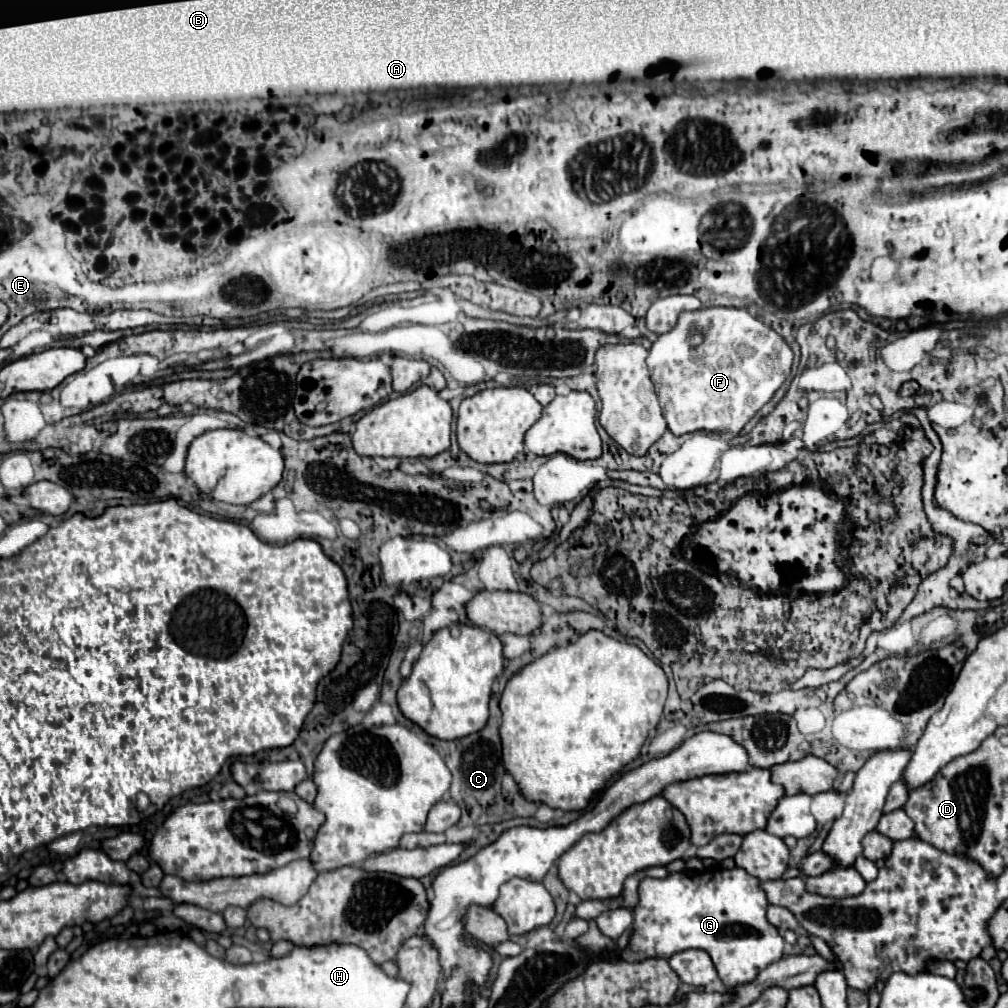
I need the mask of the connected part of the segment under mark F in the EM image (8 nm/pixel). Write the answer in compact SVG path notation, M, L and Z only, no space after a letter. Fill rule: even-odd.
M699 308L693 312L683 312L673 330L661 334L647 356L647 366L651 370L651 382L655 386L663 418L667 420L669 430L675 436L707 430L721 432L729 430L739 434L739 430L753 418L753 414L765 406L777 388L787 380L791 372L793 352L787 342L773 332L773 328L765 326L761 320L753 318L743 308ZM699 324L705 326L705 342L699 348L689 344L689 326Z

